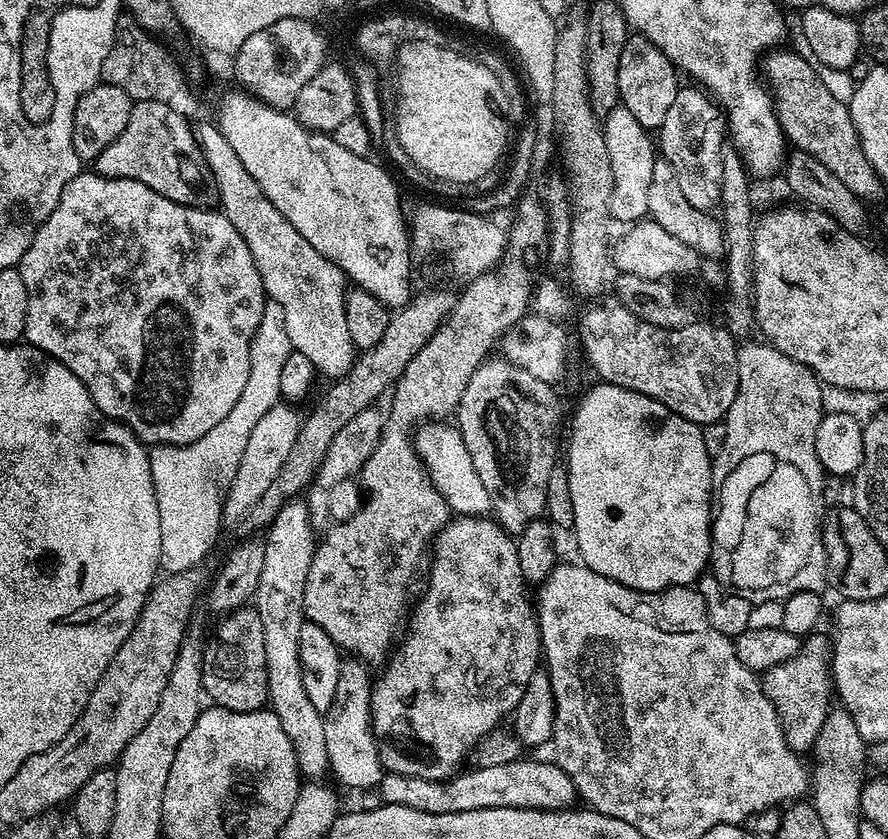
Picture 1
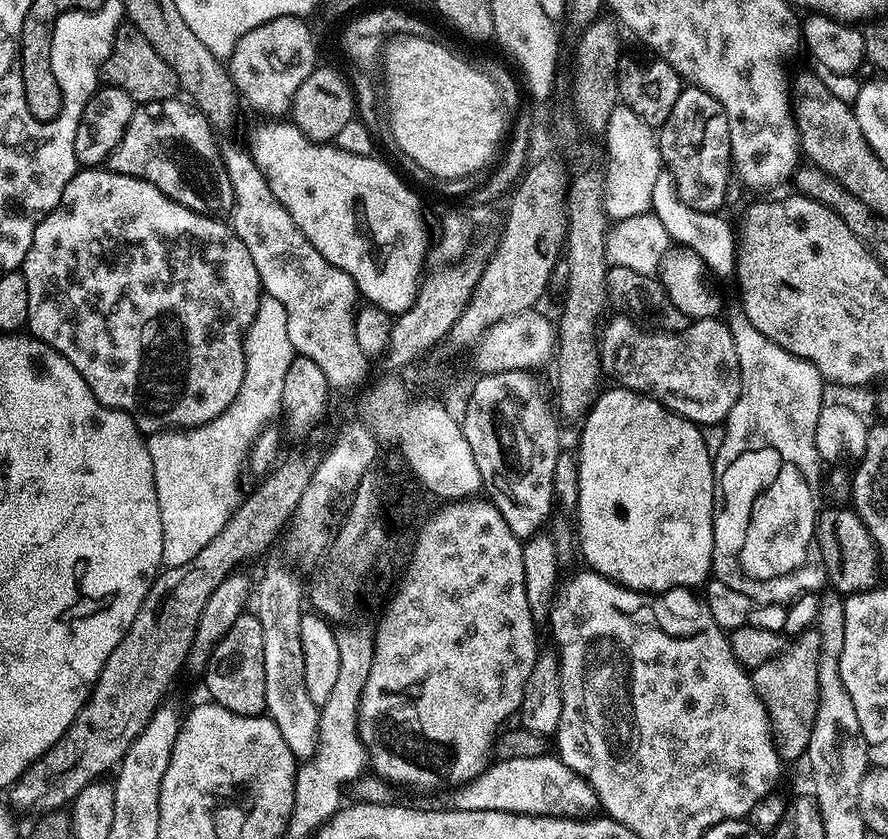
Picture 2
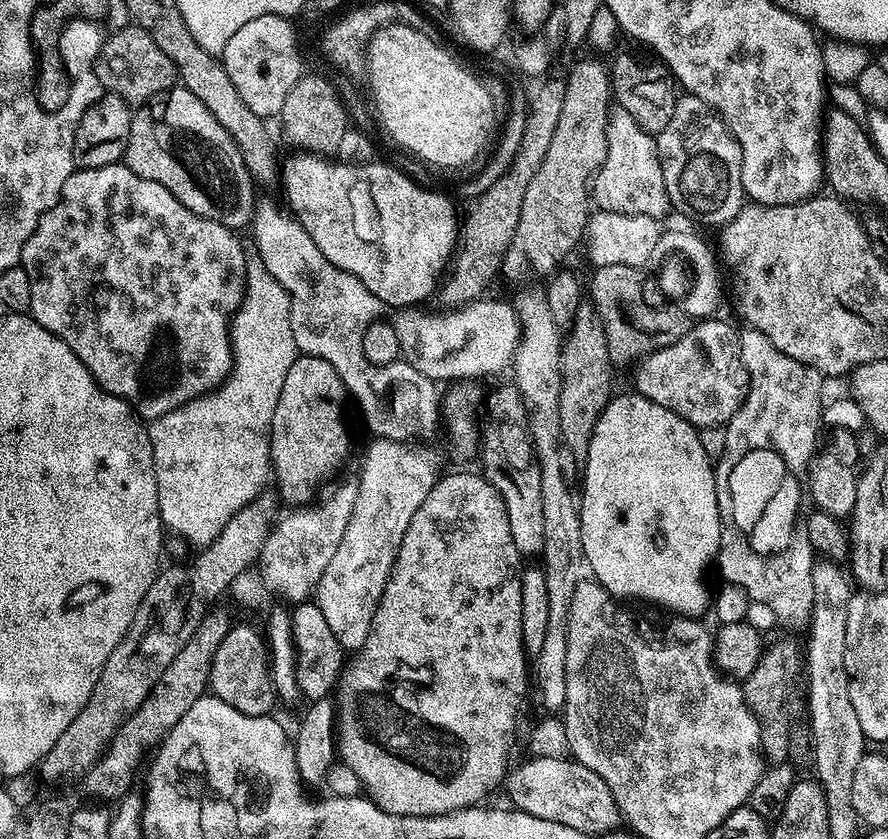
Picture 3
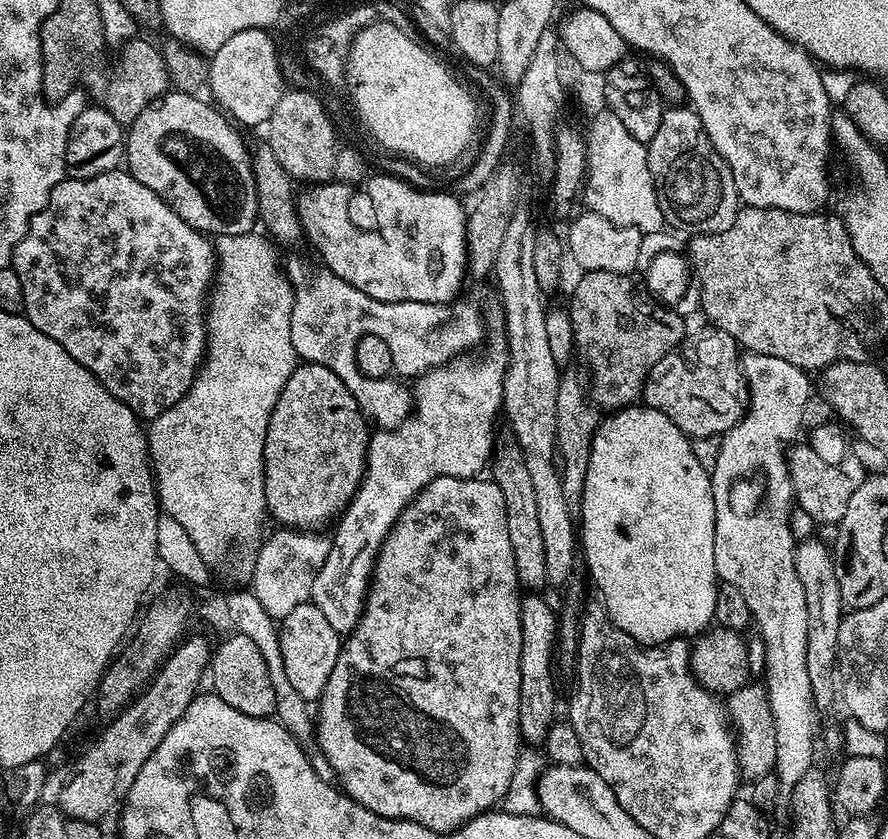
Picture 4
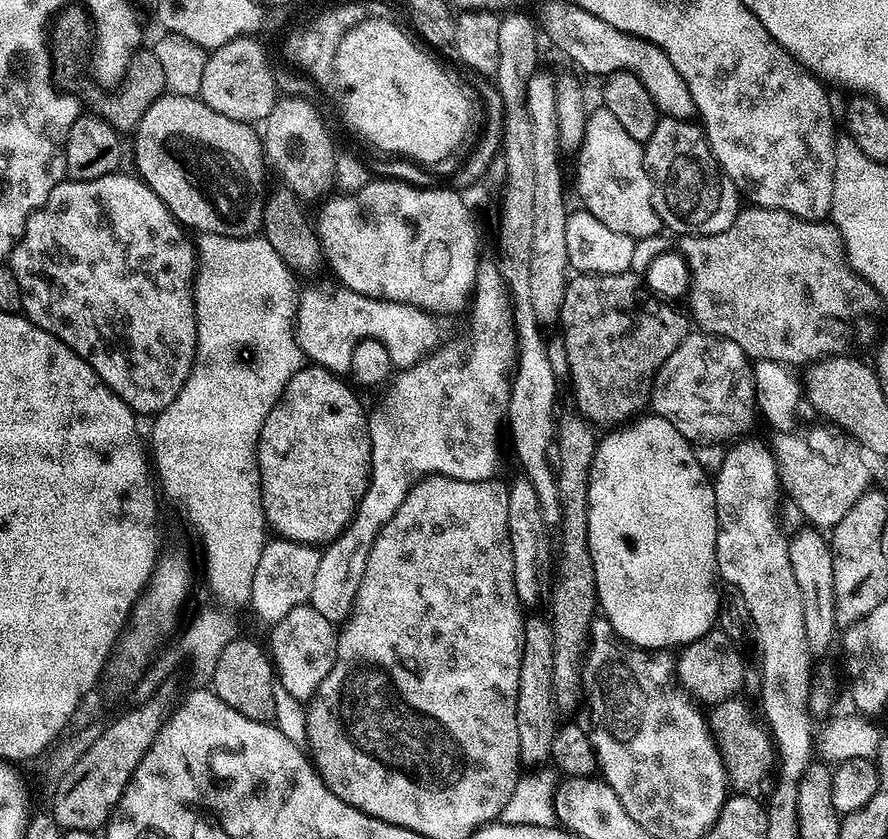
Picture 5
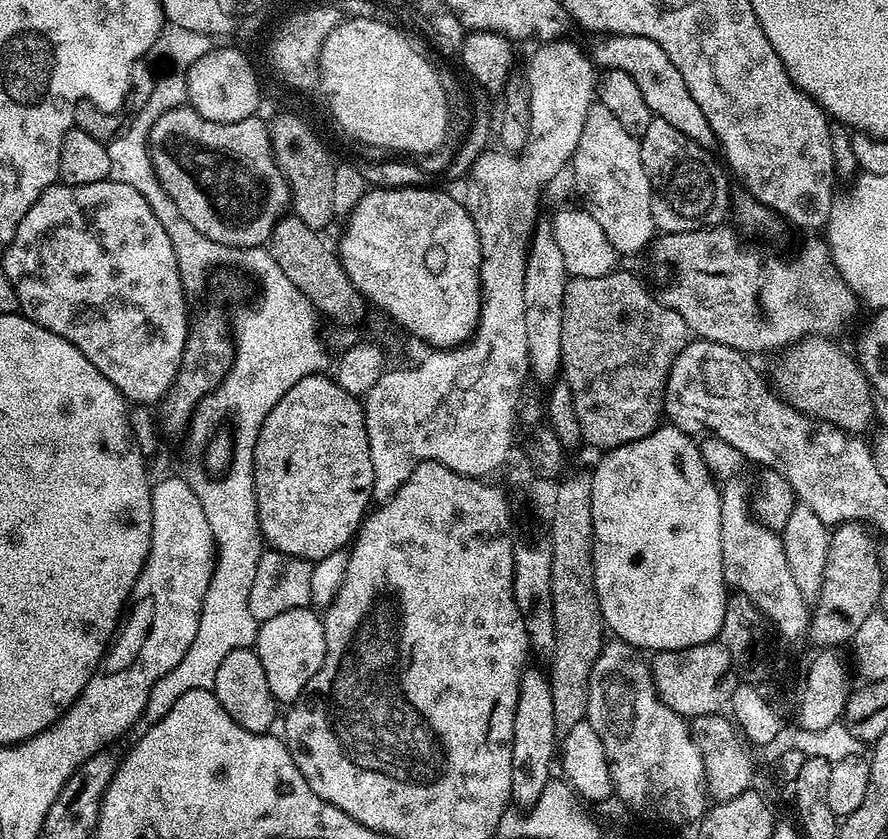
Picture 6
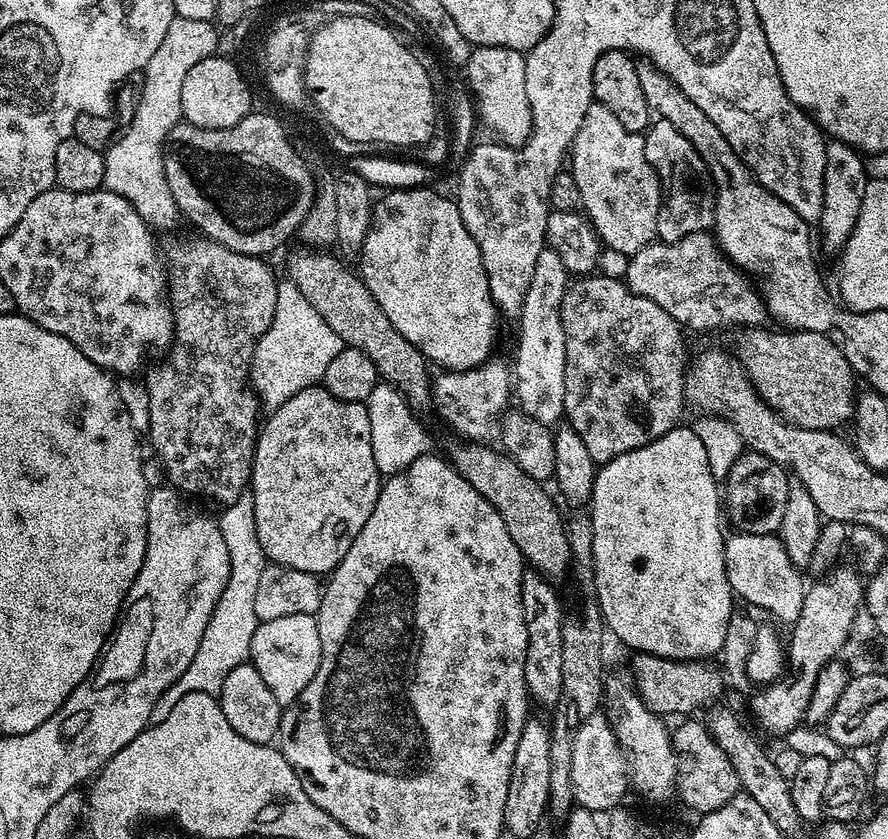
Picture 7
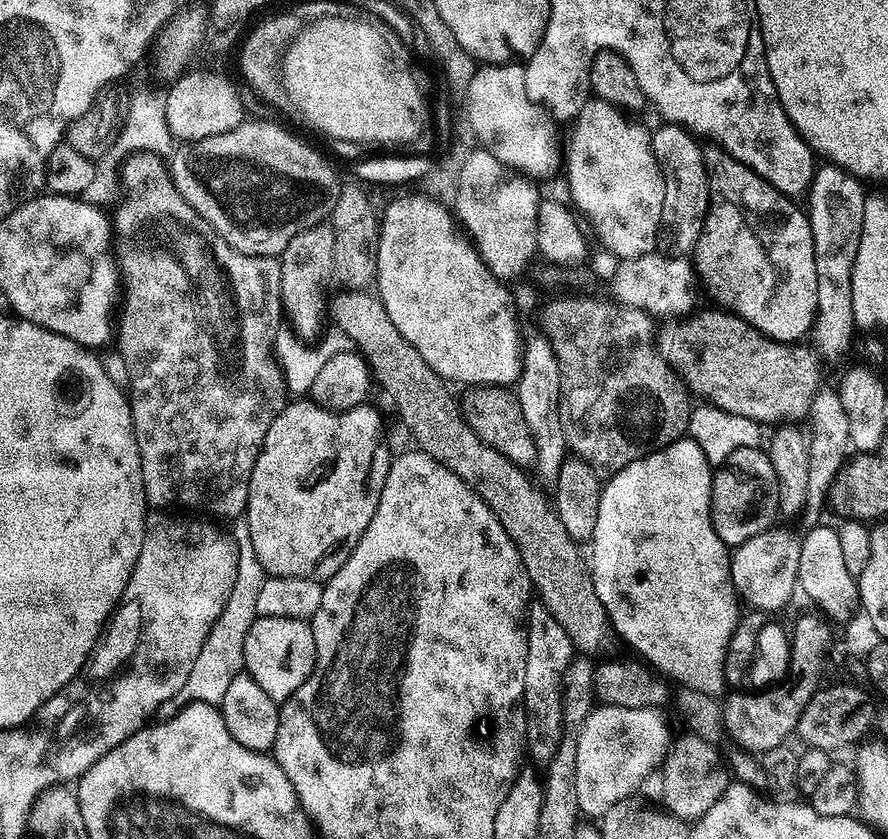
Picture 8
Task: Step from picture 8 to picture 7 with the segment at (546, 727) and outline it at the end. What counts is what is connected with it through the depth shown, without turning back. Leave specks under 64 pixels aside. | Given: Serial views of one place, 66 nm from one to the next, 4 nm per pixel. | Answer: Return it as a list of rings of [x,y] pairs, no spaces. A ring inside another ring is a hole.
[[[535,570],[525,571],[522,578],[522,618],[526,618],[526,686],[533,705],[541,704],[545,710],[555,708],[562,694],[562,630],[566,611],[560,605],[557,585]]]

